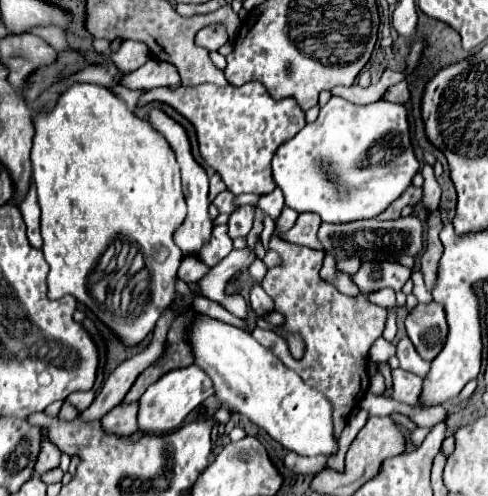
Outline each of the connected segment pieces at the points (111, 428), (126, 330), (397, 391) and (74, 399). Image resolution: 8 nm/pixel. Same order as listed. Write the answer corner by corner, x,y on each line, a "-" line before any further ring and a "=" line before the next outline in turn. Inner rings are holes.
139,401
133,403
121,403
113,407
103,419
101,425
109,433
119,433
119,435
131,435
137,431
137,409
=
71,85
59,97
55,109
43,115
35,115
33,123
35,137
31,163
33,181
37,185
41,205
43,255
49,263
47,297
61,299
67,293
73,295
79,303
89,307
125,347
135,347
155,329
157,319
177,295
177,269
183,255
173,241
173,233
183,223
187,207
181,191
180,169
175,155
165,139
161,139
161,135
153,131
147,121
135,117
121,99
113,97
113,93
101,85
-
137,295
143,307
141,303
135,305
-
129,309
133,311
133,317
123,317
=
393,369
391,373
393,373
393,399
399,403
407,403
411,407
419,407
423,379
403,369
=
79,391
79,393
69,395
67,401
69,401
71,405
75,405
77,411
85,411
85,409
93,403
93,399
95,399
95,393
93,393
93,391

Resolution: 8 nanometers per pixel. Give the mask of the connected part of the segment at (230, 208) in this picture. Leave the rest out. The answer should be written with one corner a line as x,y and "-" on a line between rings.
221,191
217,197
215,197
215,201
213,201
213,205
221,211
221,213
227,213
227,215
231,215
235,209
237,209
237,205
235,205
235,195
231,193
231,191

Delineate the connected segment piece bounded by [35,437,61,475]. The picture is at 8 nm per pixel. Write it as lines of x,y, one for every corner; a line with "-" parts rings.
45,437
45,443
41,445
41,455
39,455
37,463
35,463
35,471
39,475
43,475
43,473
55,469
55,467
59,467
59,459
61,459
59,449
53,443
49,443
49,439

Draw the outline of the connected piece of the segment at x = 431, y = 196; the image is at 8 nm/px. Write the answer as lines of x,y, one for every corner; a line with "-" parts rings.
423,164
420,172
424,177
423,203
430,213
434,213
435,211
438,211
441,188
434,175
432,165

